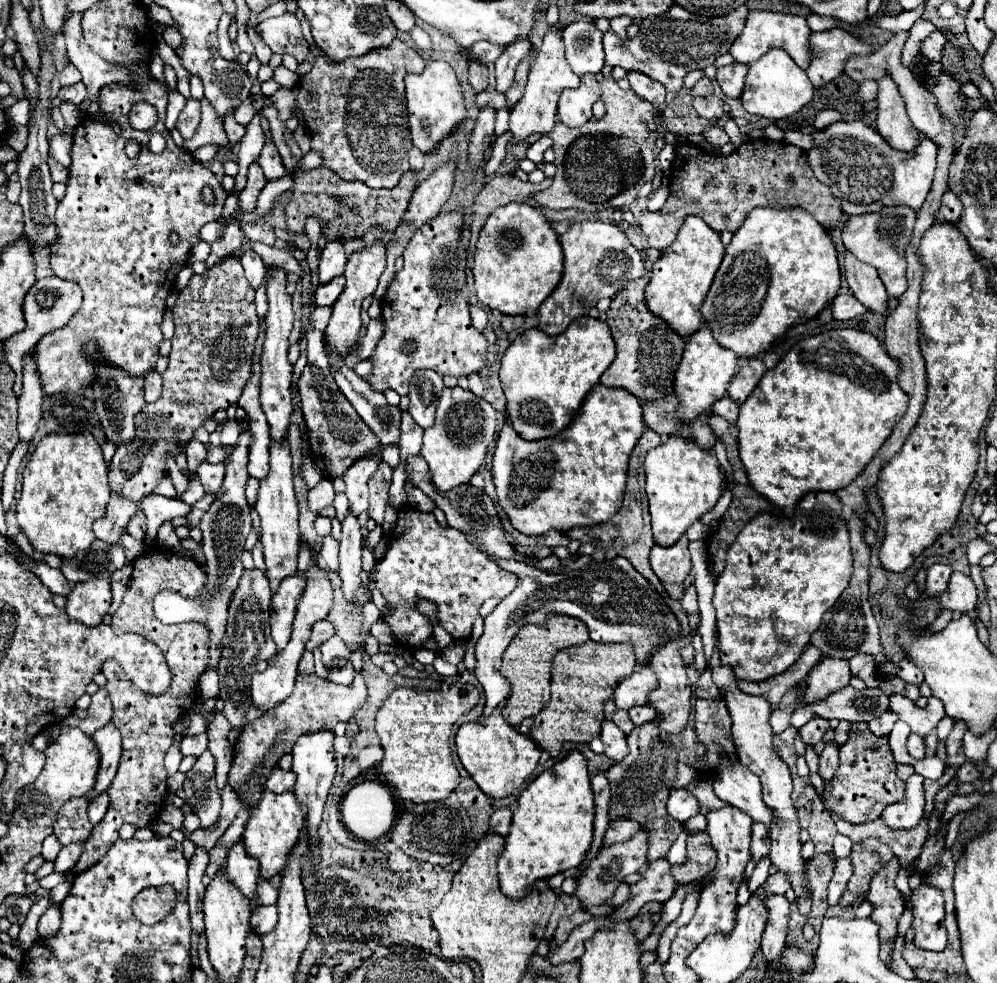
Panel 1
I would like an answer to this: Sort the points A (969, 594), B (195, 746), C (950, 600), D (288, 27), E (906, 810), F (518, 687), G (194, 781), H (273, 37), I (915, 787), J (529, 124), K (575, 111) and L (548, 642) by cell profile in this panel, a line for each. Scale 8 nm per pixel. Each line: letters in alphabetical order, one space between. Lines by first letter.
A C
B
D H
E I
F L
G
J
K

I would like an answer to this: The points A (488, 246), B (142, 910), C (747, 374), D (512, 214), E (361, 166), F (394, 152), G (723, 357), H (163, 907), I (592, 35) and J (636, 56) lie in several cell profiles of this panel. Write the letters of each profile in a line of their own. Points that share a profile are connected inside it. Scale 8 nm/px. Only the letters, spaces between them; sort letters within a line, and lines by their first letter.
A D
B H
C
E F
G
I
J

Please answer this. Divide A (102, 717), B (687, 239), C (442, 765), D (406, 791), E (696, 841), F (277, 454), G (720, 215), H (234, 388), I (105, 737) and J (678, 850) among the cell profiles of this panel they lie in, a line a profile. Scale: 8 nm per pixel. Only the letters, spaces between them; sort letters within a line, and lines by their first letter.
A
B
C D
E
F
G
H
I
J

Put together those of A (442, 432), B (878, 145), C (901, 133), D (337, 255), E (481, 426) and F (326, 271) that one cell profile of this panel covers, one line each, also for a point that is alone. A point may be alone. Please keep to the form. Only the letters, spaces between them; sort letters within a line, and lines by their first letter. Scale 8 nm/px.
A E
B
C
D F

